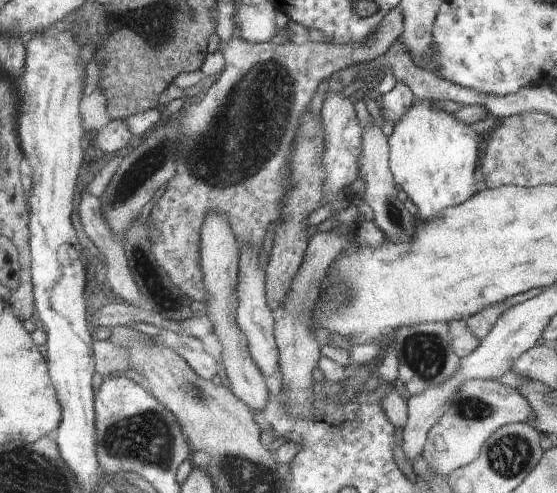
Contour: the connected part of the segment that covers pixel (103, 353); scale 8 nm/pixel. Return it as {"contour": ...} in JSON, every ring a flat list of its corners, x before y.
{"contour":[[109,340,95,341,97,372,110,379,118,372,131,369,128,349,119,347]]}

